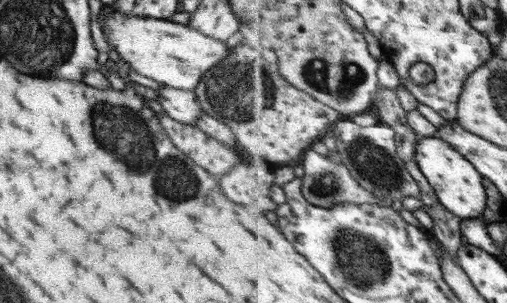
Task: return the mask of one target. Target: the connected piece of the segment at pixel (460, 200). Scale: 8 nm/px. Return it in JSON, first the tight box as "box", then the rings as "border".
{"box":[417,137,488,219],"border":[[[422,137],[418,143],[417,160],[435,187],[441,202],[452,213],[465,219],[483,217],[488,209],[488,191],[484,185],[484,175],[461,150],[444,138]]]}

